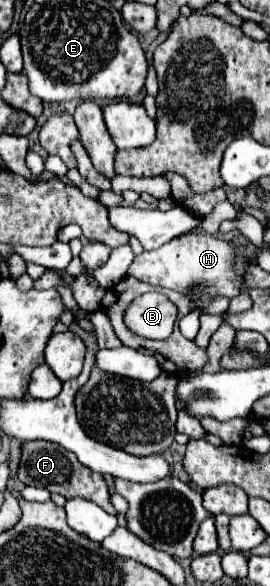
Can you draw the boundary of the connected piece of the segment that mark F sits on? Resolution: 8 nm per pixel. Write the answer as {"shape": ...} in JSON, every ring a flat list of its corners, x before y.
{"shape":[[44,440,26,442,24,448,22,448,22,460,20,460,20,468,18,468,18,478,26,486,46,488,50,492,62,494,68,500,70,498,84,498,84,500,96,502,108,514,116,512,112,508,112,504,110,504,110,492,108,492,108,484,104,482,104,478,100,474,96,474,96,472,90,472,90,468,80,464,80,460,72,452,68,452,66,448,62,448,58,444,44,442]]}

